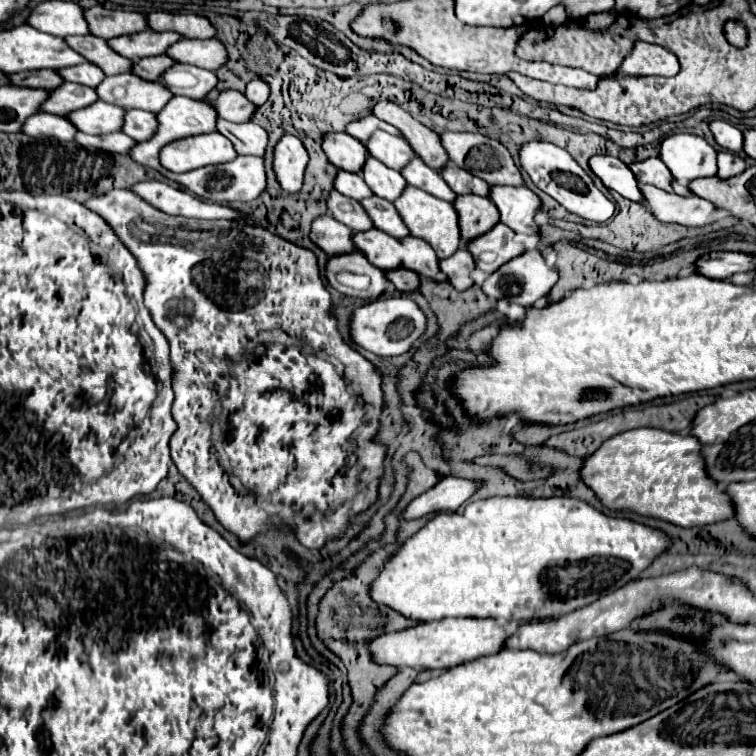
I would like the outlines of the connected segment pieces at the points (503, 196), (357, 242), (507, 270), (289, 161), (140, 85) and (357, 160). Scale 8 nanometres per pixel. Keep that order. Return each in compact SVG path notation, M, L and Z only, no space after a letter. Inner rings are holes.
M490 186L492 202L500 210L500 222L520 234L538 234L534 214L540 210L540 198L526 186Z
M366 230L366 232L356 232L352 236L352 242L356 246L358 252L362 252L368 262L380 270L392 270L400 266L400 258L398 258L398 250L400 250L400 242L388 234L384 234L382 230Z
M526 250L524 254L512 258L512 262L506 262L504 266L500 266L500 270L492 272L484 280L482 290L492 300L498 300L498 298L504 296L504 298L508 298L514 304L530 308L538 298L546 296L552 290L556 280L558 280L558 270L556 268L548 268L544 258L542 258L542 254L538 250Z
M284 134L280 142L274 146L274 174L284 192L298 192L302 188L304 170L308 164L308 152L304 150L302 142L292 136Z
M130 72L104 78L96 88L96 94L102 102L120 106L124 110L140 108L154 114L158 114L172 98L172 92L166 90L160 82L142 80Z
M346 132L324 134L322 148L328 162L332 162L338 170L346 170L346 172L360 172L364 160L368 158L366 146Z

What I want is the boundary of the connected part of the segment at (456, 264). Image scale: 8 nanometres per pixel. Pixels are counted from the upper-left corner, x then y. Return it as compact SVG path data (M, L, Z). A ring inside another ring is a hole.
M460 246L460 250L456 250L456 254L450 258L440 260L440 270L456 290L468 290L474 284L470 278L470 272L474 270L474 258L468 254L468 250L464 250L464 246Z

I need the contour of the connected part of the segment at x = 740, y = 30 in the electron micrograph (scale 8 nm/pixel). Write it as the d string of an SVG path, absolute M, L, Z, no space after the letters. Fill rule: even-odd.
M728 20L724 24L724 36L736 48L744 48L748 44L748 30L736 20Z

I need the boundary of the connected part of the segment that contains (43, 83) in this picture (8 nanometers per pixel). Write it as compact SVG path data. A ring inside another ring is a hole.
M38 70L38 72L18 72L8 76L12 86L24 86L24 88L42 88L42 90L54 90L62 84L62 78L56 76L54 70Z

